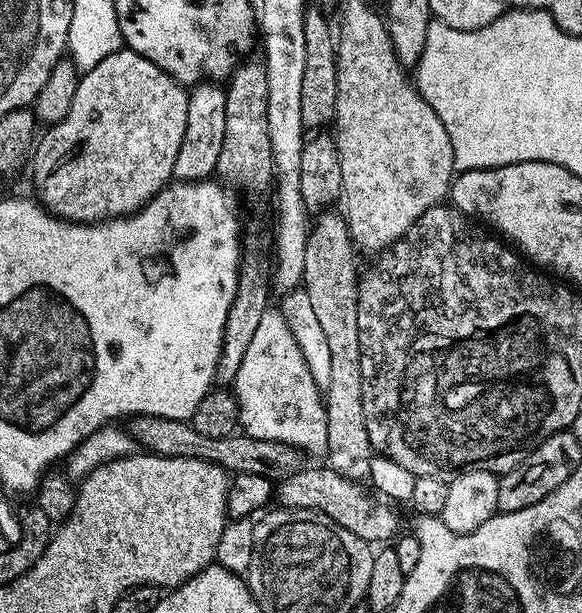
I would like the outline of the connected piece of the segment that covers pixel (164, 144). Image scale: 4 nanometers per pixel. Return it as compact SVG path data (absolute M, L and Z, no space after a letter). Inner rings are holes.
M122 47L116 53L107 55L107 59L100 61L95 67L84 70L80 74L75 87L75 99L71 99L71 107L67 107L67 115L63 115L61 121L48 126L40 134L35 148L31 153L31 165L33 161L33 185L37 188L36 200L40 201L49 212L62 221L79 221L92 223L94 221L108 221L110 217L127 217L131 213L144 207L157 192L174 180L173 168L175 167L175 155L179 155L179 143L183 143L183 135L187 127L187 103L189 95L186 86L179 82L167 71L163 71L151 59L139 55L134 49Z

